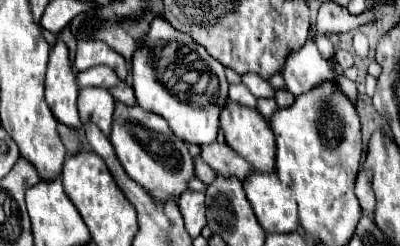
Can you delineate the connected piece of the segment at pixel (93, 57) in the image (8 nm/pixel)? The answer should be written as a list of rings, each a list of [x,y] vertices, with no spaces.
[[[81,40],[77,42],[77,58],[75,58],[75,68],[89,70],[93,66],[109,66],[117,72],[121,80],[127,78],[127,60],[111,50],[105,42],[101,40]]]

